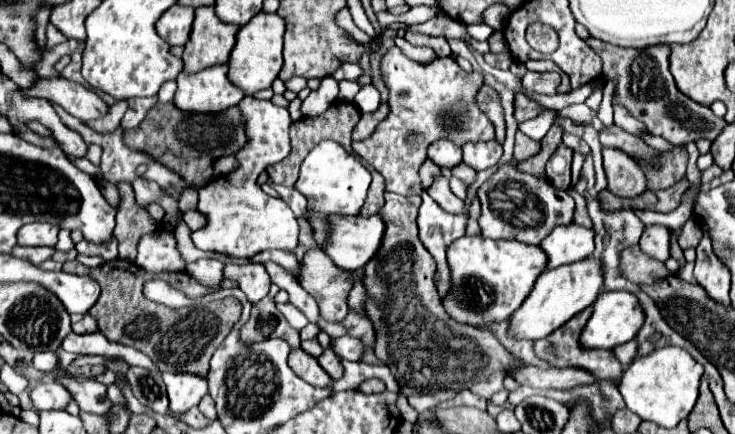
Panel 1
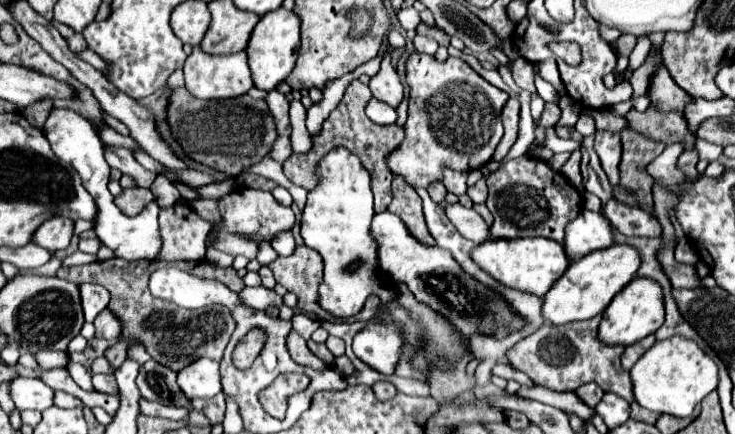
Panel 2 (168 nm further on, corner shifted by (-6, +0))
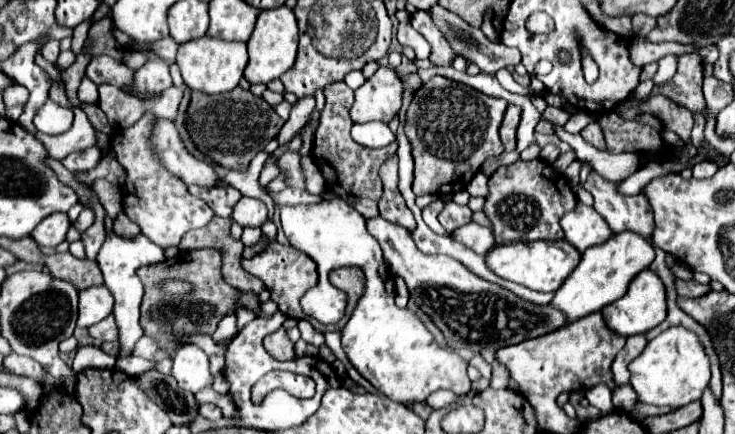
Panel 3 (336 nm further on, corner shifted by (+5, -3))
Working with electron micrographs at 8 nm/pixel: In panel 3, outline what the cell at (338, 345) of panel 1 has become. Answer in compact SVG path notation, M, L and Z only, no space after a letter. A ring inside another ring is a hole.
M322 200L320 204L278 208L288 242L318 264L320 278L312 292L332 292L328 274L336 268L358 266L364 272L364 294L342 328L342 346L354 368L374 388L400 404L424 402L440 388L452 390L454 394L470 392L472 382L466 374L468 364L454 350L440 348L418 316L394 306L394 278L384 264L380 244L368 234L366 220L360 212L344 200Z

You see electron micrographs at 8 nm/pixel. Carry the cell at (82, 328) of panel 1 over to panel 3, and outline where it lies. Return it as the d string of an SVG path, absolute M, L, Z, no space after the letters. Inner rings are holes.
M110 314L108 318L104 318L102 322L94 324L90 330L92 338L100 338L100 340L118 340L118 328L116 328L116 320Z

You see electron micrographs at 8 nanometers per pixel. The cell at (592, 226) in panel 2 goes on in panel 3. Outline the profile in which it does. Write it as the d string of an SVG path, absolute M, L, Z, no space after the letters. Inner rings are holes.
M578 204L572 212L568 212L560 224L566 234L564 238L578 252L584 252L590 246L602 244L612 236L612 230L608 228L606 220L594 208L584 204Z

